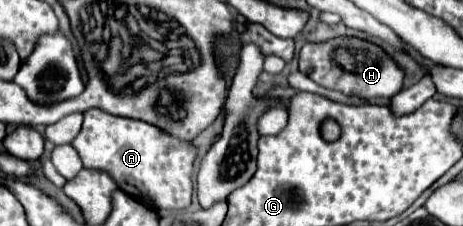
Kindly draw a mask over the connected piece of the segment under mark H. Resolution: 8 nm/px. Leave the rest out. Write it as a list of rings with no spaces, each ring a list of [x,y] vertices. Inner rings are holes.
[[[334,38],[322,44],[304,44],[300,50],[300,72],[322,88],[338,90],[346,96],[356,96],[362,100],[392,98],[402,90],[404,78],[404,72],[386,56],[382,48],[358,38]],[[334,58],[348,58],[348,70],[342,68]]]

